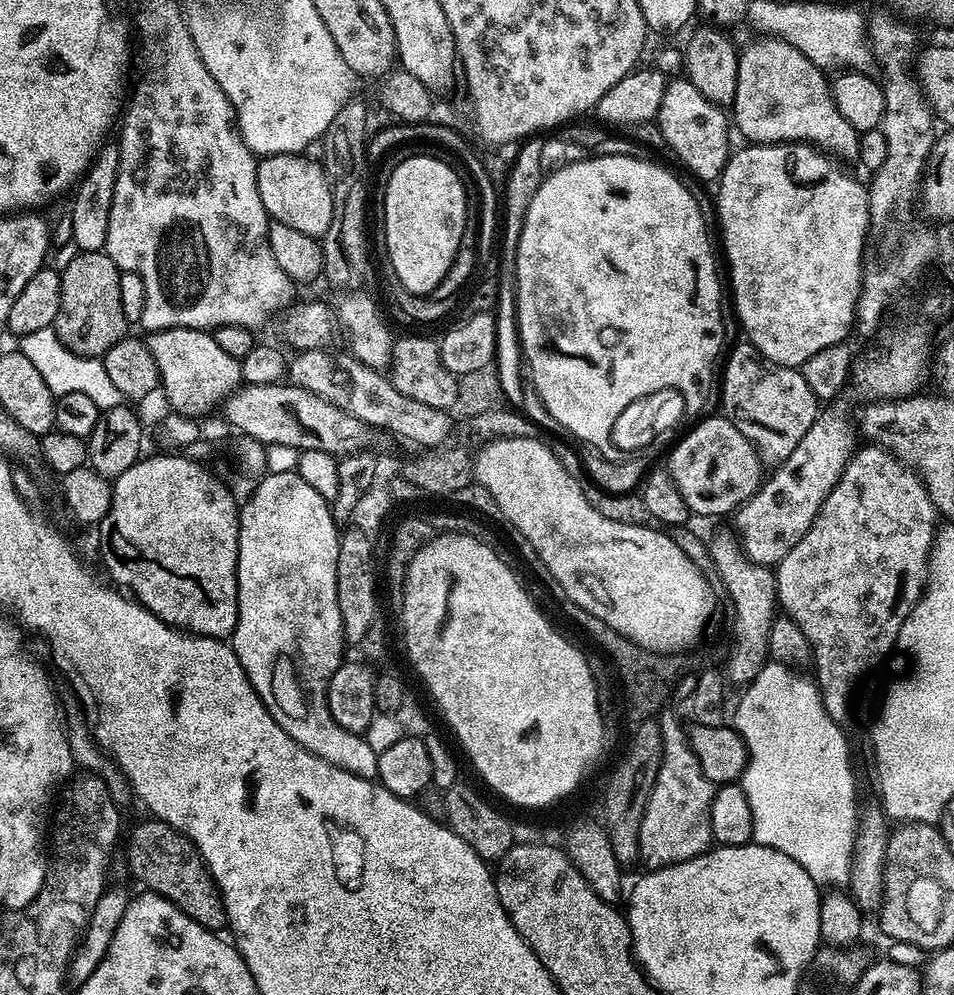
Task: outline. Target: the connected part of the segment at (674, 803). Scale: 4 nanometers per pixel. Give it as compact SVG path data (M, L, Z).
M661 711L658 716L664 743L664 757L661 758L661 768L658 770L653 792L646 802L645 813L642 814L641 832L638 834L638 850L640 851L638 860L639 863L644 863L643 867L648 870L686 862L690 858L708 851L713 843L710 830L710 802L714 785L703 774L702 766L696 768L696 763L699 762L698 758L692 760L693 756L688 756L691 746L688 744L686 724L680 721L678 713L668 711Z

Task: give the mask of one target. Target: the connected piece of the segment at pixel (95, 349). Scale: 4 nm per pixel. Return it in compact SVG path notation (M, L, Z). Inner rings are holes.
M105 251L80 252L62 268L62 306L54 325L60 341L74 354L102 358L114 342L129 335L128 316L124 313L124 292L120 289L122 273Z

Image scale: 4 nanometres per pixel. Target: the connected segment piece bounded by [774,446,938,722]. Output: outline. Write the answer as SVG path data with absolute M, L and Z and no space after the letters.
M857 447L853 451L852 457L848 459L848 465L842 470L842 474L834 486L834 490L830 490L826 502L822 502L810 530L806 530L806 534L802 534L798 546L794 546L794 550L790 550L790 554L786 554L786 558L782 558L774 568L776 598L779 607L791 620L798 622L802 634L806 634L810 649L810 664L816 667L814 679L820 689L820 696L824 699L826 710L831 714L833 721L836 722L844 722L844 719L848 716L848 703L852 700L852 687L855 686L856 679L859 676L866 675L888 651L891 653L895 649L896 639L906 622L906 618L914 610L914 606L920 601L921 596L924 595L924 589L928 587L930 557L934 543L932 519L938 516L937 506L932 501L923 479L913 469L912 473L907 468L909 465L901 457L889 452L887 448L868 447L872 448Z

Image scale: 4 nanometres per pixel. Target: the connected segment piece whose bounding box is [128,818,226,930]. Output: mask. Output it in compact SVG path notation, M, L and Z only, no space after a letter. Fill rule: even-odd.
M147 818L141 824L132 828L128 836L128 868L144 883L143 887L149 892L156 892L162 898L166 898L178 910L182 910L194 922L198 922L204 928L220 930L225 927L224 903L220 901L220 892L216 889L216 883L208 872L208 865L200 857L200 851L176 828L163 824L161 820Z

